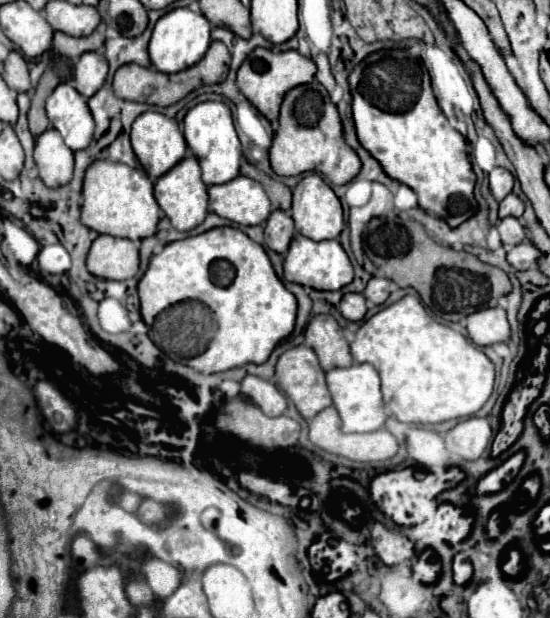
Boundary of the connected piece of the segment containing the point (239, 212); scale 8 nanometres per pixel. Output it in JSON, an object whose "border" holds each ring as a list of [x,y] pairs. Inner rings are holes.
{"border":[[[238,175],[236,179],[212,185],[208,189],[210,211],[238,225],[258,225],[270,215],[270,199],[254,179]]]}

